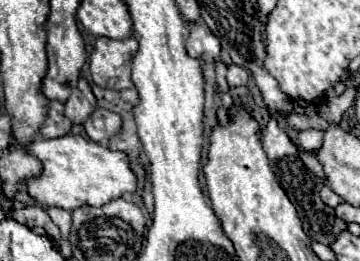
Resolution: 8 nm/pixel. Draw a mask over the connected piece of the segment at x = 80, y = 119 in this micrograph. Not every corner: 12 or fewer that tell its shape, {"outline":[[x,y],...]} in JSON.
{"outline":[[80,78],[77,89],[64,103],[72,123],[84,123],[96,107],[88,82]]}

